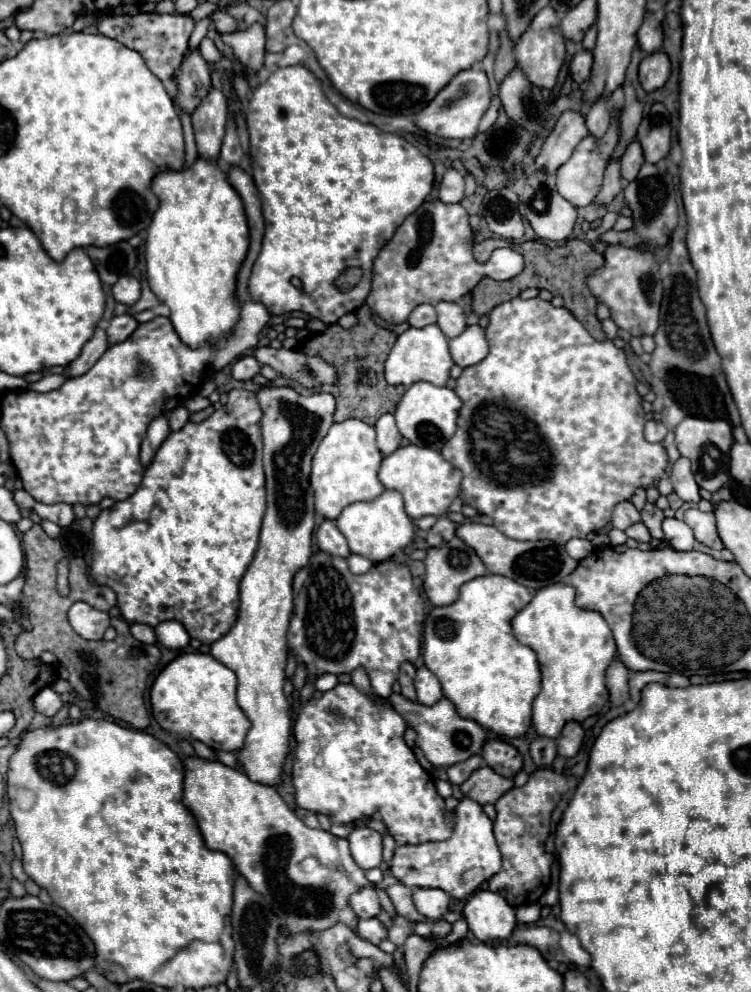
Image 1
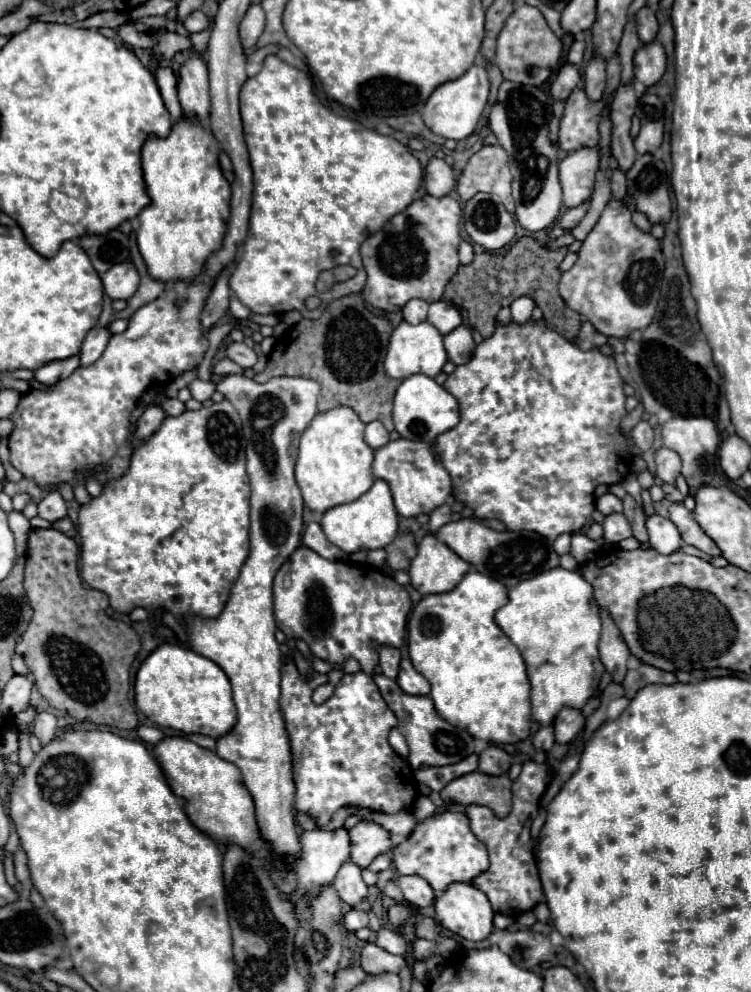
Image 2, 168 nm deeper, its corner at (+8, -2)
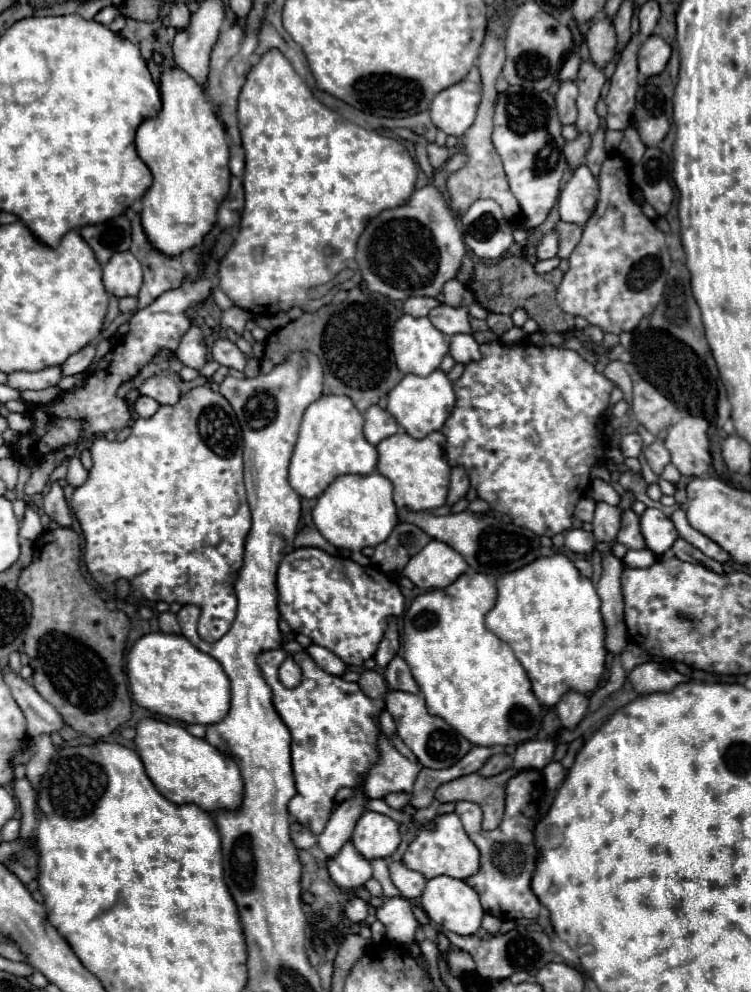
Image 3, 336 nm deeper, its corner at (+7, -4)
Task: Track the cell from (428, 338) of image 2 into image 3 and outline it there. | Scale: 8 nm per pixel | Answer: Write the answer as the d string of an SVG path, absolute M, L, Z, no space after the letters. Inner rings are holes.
M403 315L401 319L397 319L395 329L393 329L393 355L395 355L395 365L397 369L401 369L401 373L433 373L433 369L437 369L441 365L441 359L447 355L449 351L449 341L447 337L437 331L431 321L427 317L409 317Z

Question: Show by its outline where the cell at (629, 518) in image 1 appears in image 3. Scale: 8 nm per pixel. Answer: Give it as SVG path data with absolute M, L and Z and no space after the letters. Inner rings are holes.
M593 479L591 483L591 489L589 489L589 495L595 499L595 501L605 501L607 505L619 505L621 497L619 493L605 481L601 479Z

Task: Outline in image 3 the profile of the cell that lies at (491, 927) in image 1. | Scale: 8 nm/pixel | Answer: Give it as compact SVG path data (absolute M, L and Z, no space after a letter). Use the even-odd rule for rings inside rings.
M445 875L427 881L423 895L421 895L421 903L423 903L425 913L429 915L429 919L435 925L443 927L445 931L453 931L457 935L475 935L479 931L483 915L485 915L485 911L481 909L477 891L473 887L469 887L465 881L445 877Z

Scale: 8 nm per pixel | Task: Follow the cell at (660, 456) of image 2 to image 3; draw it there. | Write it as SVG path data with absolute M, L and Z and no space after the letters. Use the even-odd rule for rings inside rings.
M659 439L659 441L655 441L649 449L645 449L645 457L647 457L649 467L651 467L657 475L661 475L661 473L663 473L663 469L665 469L665 465L669 465L669 463L671 463L669 451L665 449L665 445L663 445L663 441L661 441L661 439Z

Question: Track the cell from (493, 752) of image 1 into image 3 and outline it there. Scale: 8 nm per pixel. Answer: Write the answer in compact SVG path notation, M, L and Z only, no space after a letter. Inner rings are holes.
M497 753L497 755L489 757L489 761L479 769L479 775L493 777L493 775L497 775L509 767L511 767L511 757L507 753Z

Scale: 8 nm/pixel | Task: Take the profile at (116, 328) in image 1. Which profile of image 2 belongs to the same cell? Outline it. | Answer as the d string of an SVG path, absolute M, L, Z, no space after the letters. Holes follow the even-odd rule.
M106 327L90 329L90 333L86 335L82 349L80 349L80 367L92 365L102 355L104 347L108 345L108 339L110 339L110 331Z

